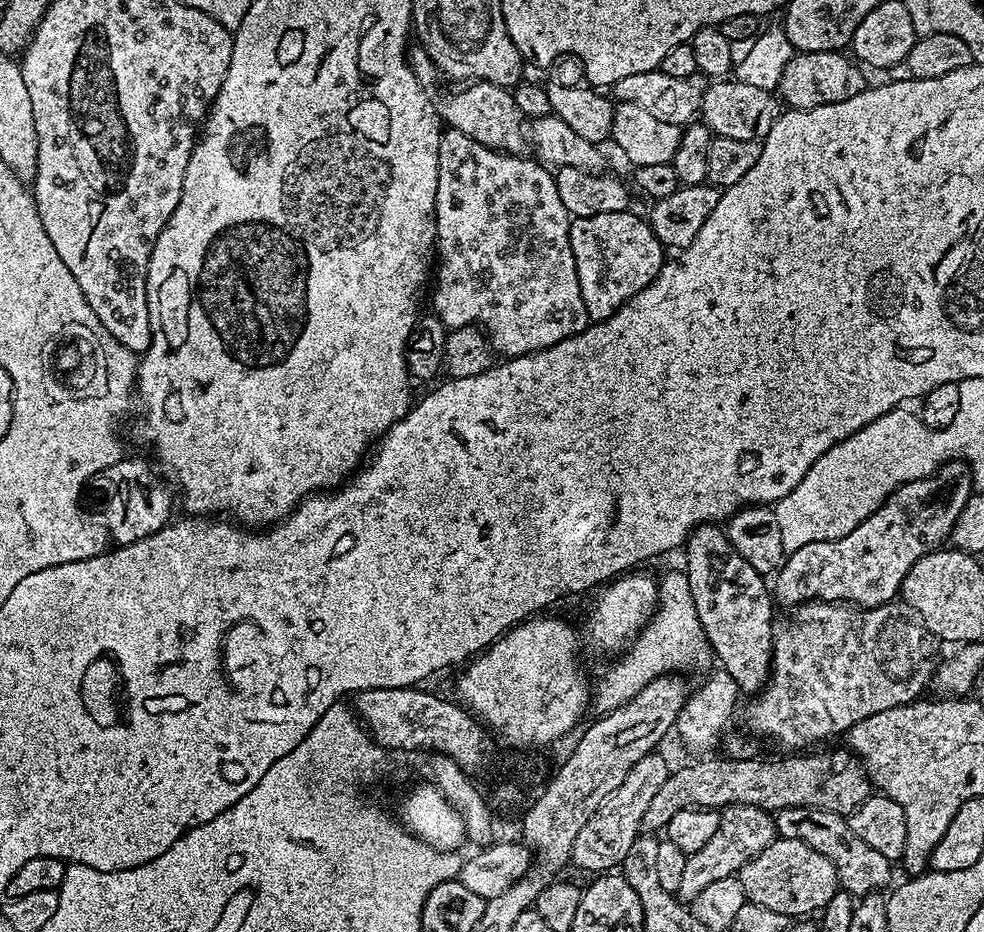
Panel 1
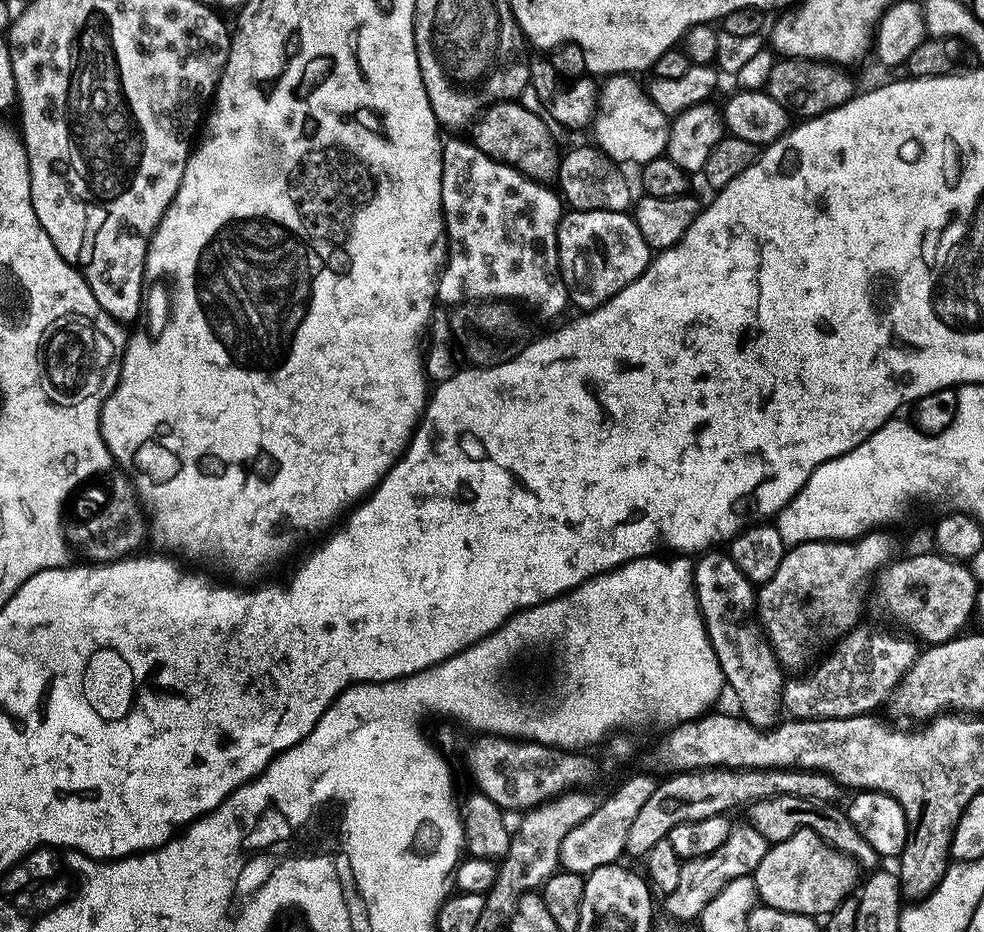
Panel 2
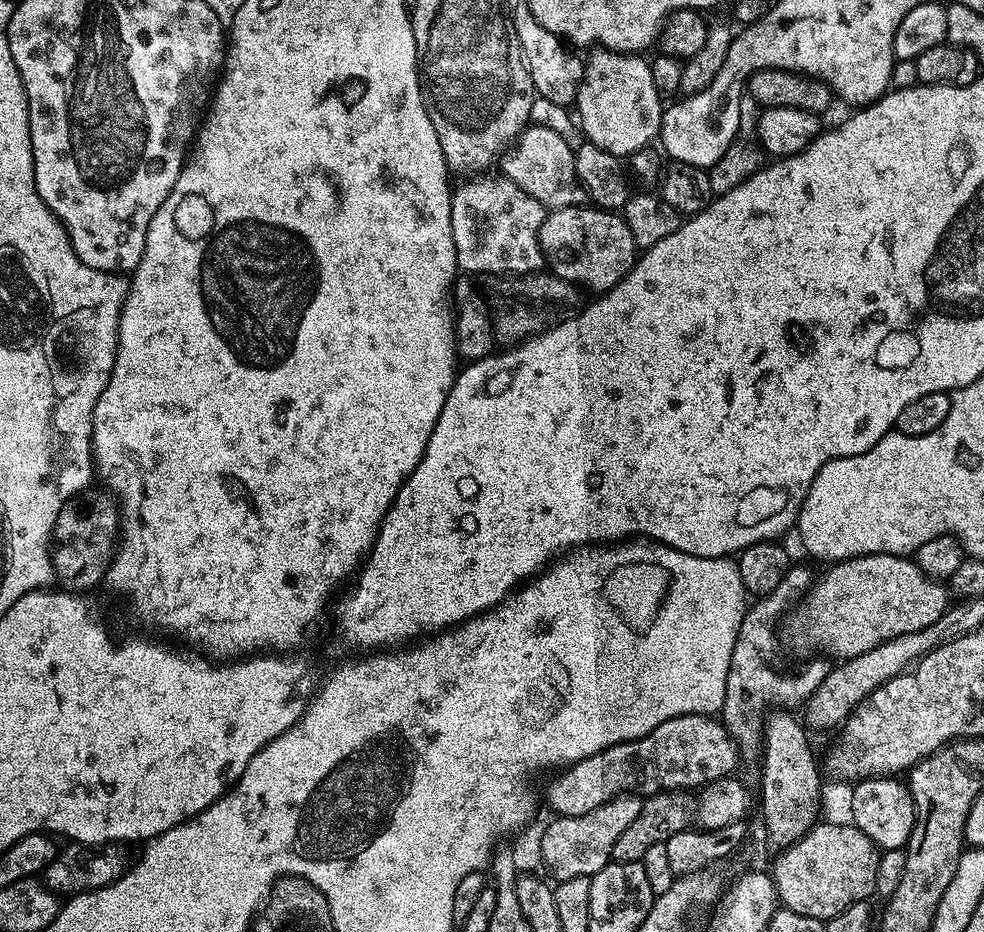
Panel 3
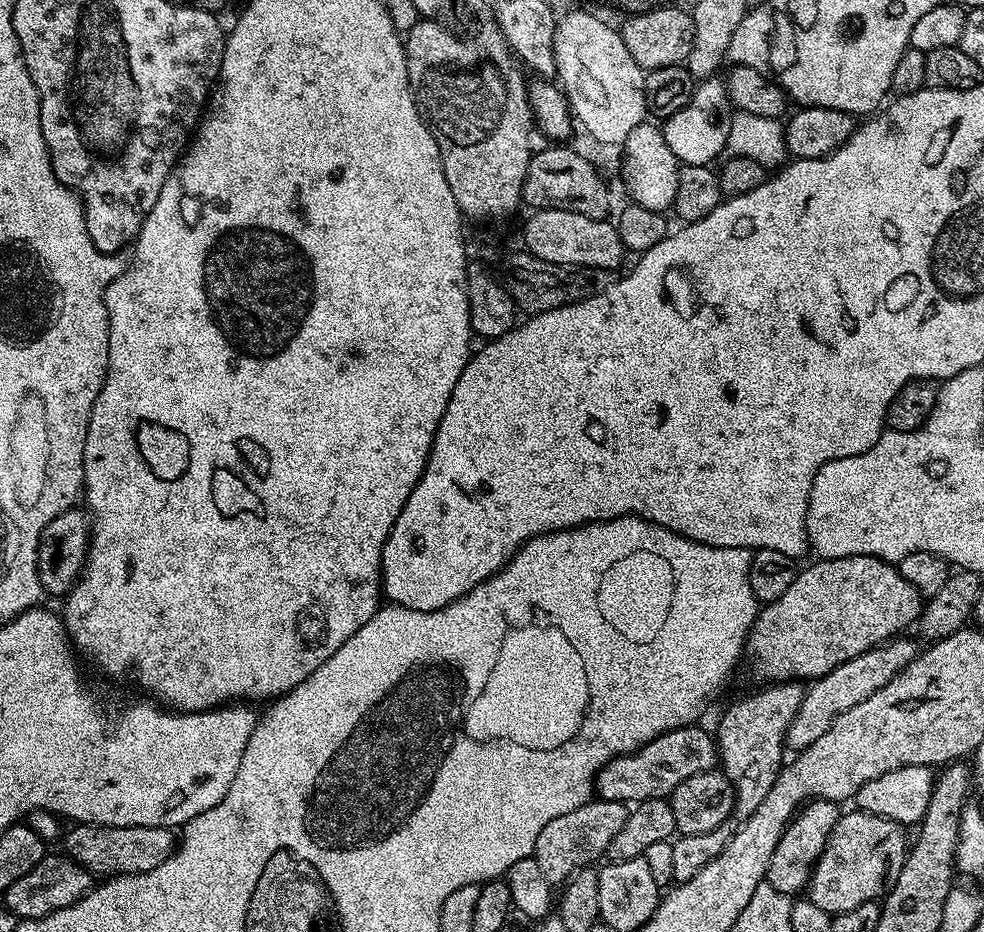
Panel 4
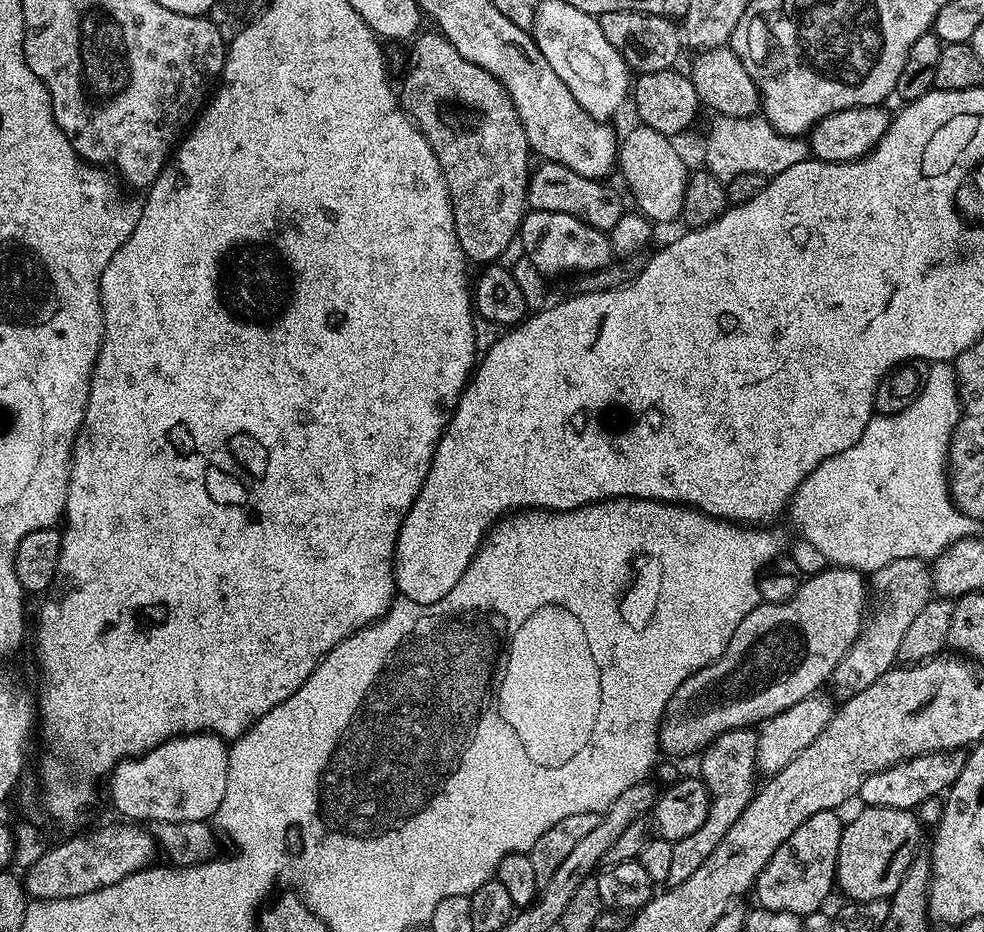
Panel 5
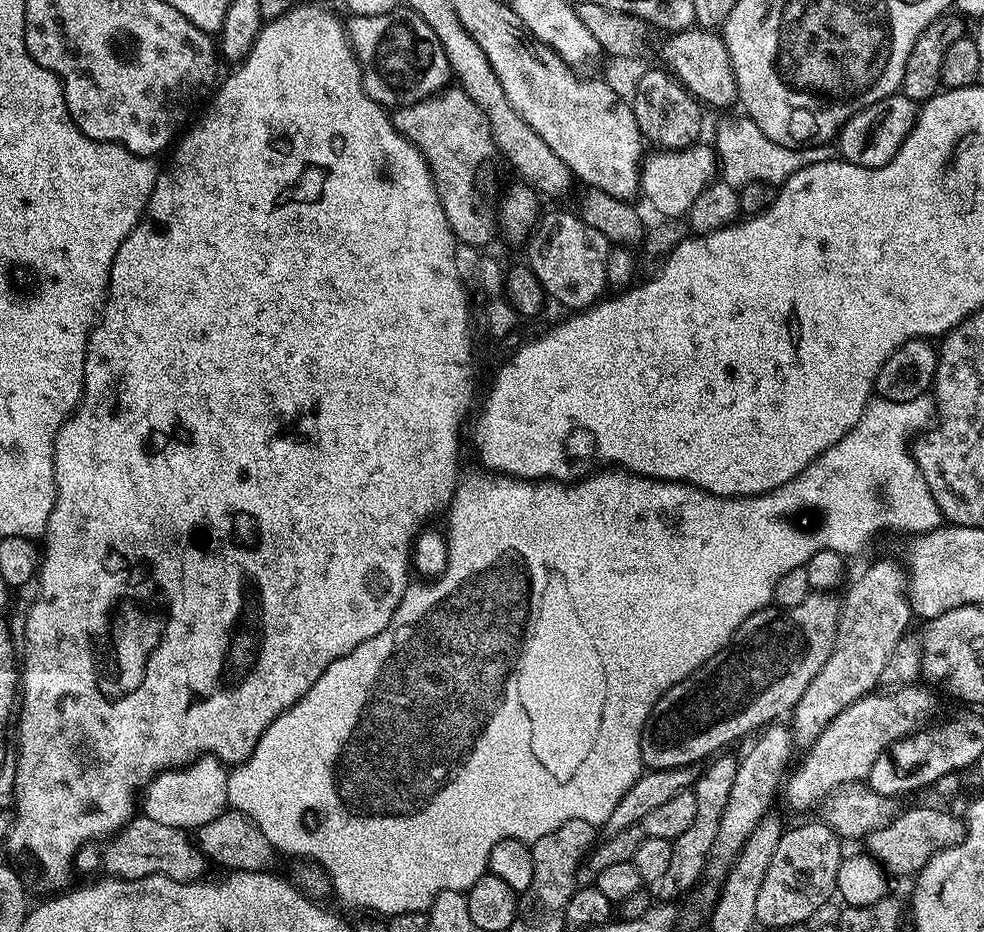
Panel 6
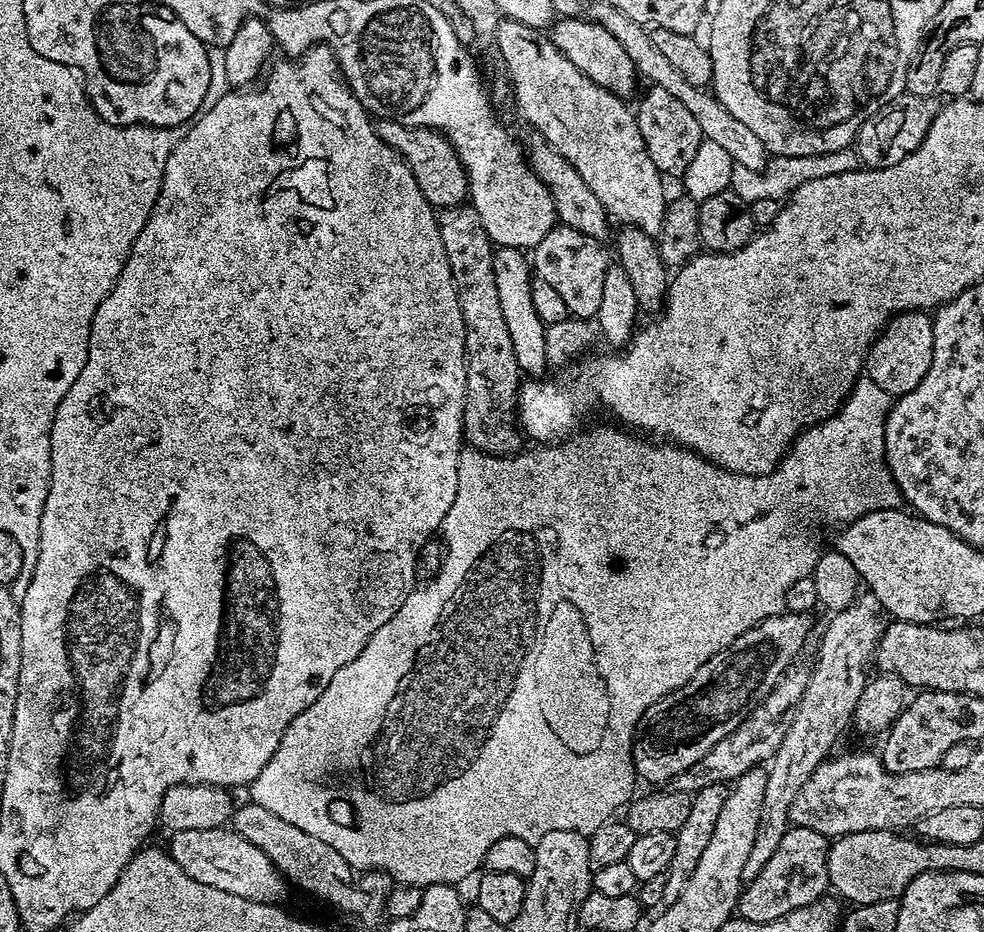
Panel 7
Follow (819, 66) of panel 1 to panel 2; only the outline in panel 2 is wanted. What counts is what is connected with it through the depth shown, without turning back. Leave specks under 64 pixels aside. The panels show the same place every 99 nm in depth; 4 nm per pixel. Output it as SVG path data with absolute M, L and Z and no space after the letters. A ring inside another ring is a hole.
M780 58L773 63L766 91L774 102L783 104L796 118L821 116L851 100L857 91L856 84L843 67L822 60ZM856 88L856 89L855 89Z

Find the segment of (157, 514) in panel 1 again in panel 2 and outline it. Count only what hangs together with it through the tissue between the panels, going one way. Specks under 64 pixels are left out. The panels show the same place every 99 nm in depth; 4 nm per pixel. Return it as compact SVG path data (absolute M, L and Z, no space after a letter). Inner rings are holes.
M120 470L113 471L108 478L108 497L105 498L104 505L89 520L69 519L66 524L69 545L75 551L77 548L84 555L85 561L93 564L111 564L113 560L123 560L135 553L139 549L136 547L146 540L146 516L131 480Z

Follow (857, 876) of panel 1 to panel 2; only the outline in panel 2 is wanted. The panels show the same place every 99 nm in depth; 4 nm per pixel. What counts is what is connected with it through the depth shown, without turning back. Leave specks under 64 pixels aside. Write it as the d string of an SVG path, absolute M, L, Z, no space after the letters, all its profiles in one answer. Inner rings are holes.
M771 796L747 805L747 823L772 844L790 838L790 834L803 828L814 830L814 834L818 834L829 846L852 857L861 869L875 869L878 864L875 850L870 846L870 842L866 842L866 838L862 838L862 834L858 834L858 830L854 830L854 822L850 822L847 811L843 807L835 808L836 806L827 800L811 800L801 796Z

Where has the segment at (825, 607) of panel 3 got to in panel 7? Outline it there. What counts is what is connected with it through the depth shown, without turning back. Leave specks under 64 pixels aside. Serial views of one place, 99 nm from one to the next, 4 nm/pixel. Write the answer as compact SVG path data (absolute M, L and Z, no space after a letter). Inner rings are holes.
M783 611L778 616L758 622L758 626L746 630L746 634L738 637L731 648L714 654L714 658L698 666L686 686L678 686L678 690L654 702L654 706L650 706L646 714L642 714L640 725L634 730L632 761L637 777L641 781L649 780L652 783L649 785L652 786L667 785L678 774L682 774L682 770L690 770L690 766L694 766L694 762L698 762L698 758L702 758L702 754L706 754L706 750L710 750L714 742L726 738L726 734L730 734L730 730L734 730L734 726L738 726L738 722L742 722L748 715L757 697L770 694L770 690L783 678L784 673L797 663L796 655L803 650L804 643L812 632L812 619L811 615Z

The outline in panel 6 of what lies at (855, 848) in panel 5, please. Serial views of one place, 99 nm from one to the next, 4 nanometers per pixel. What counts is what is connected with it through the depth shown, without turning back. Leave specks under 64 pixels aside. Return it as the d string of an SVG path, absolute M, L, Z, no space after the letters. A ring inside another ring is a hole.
M921 806L897 811L888 824L874 829L866 837L867 855L872 856L889 877L915 877L935 852L954 846L964 837L964 820L951 816L951 811L930 810Z

